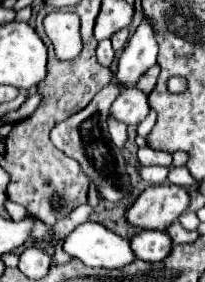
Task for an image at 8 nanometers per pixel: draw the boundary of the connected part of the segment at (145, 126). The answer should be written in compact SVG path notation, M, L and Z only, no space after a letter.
M151 109L146 118L138 125L137 134L146 137L152 130L155 122L156 122L157 114Z

